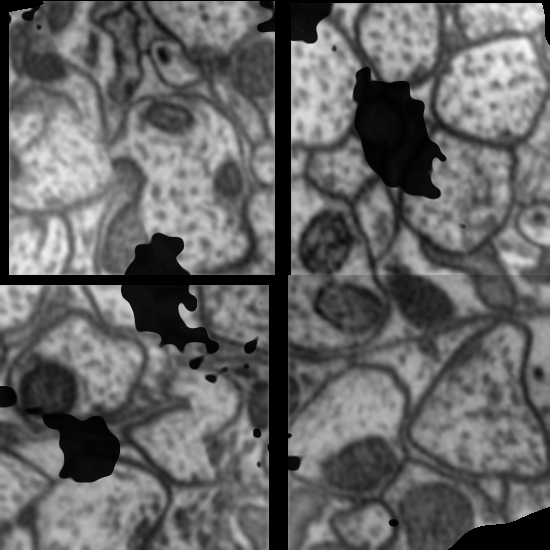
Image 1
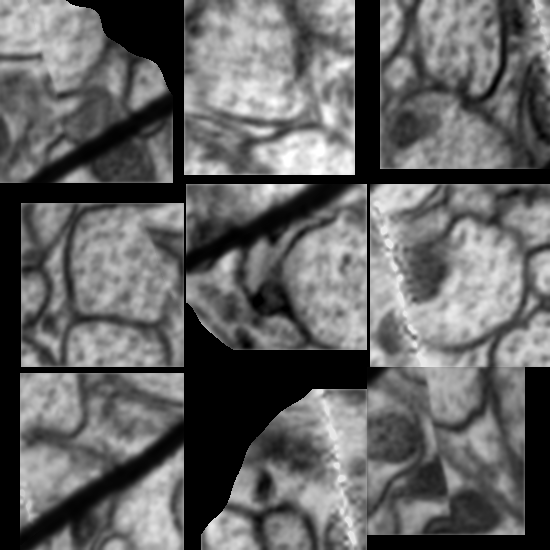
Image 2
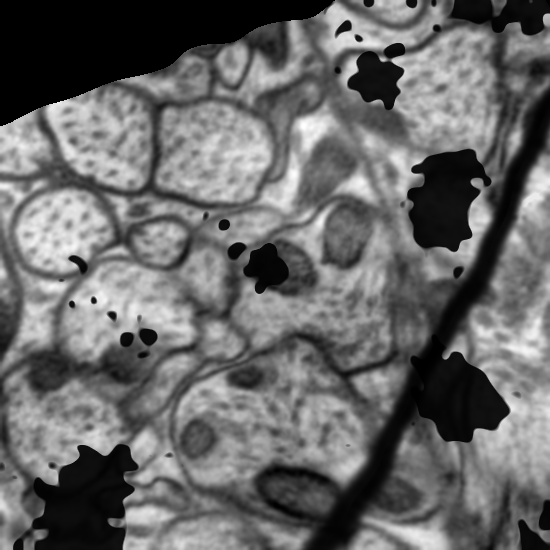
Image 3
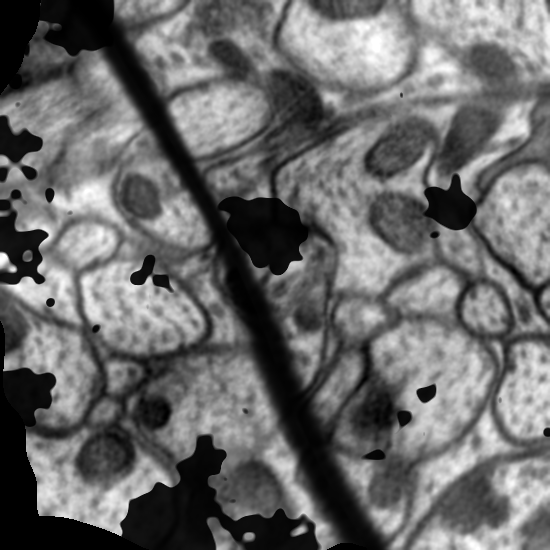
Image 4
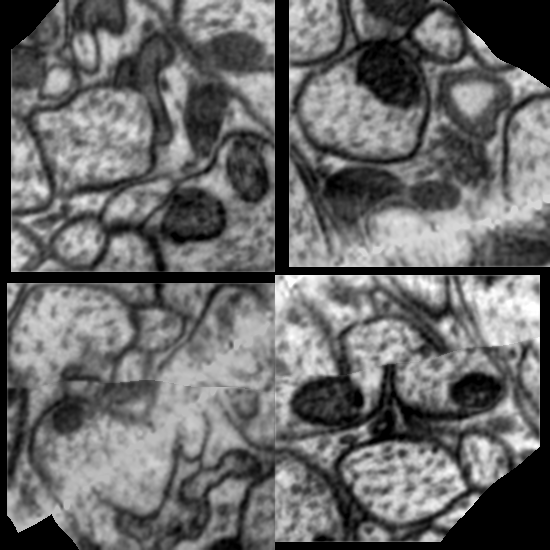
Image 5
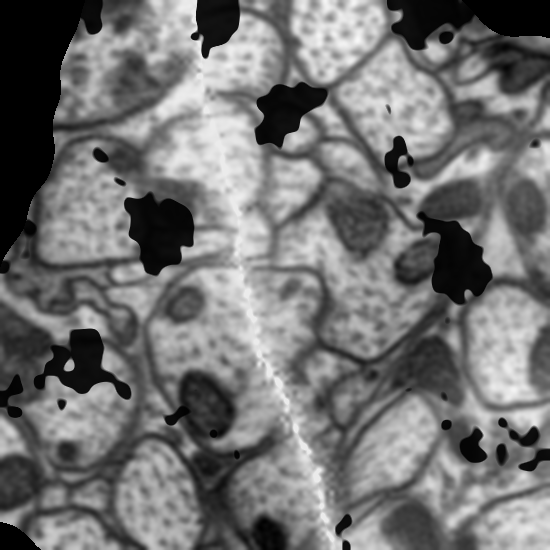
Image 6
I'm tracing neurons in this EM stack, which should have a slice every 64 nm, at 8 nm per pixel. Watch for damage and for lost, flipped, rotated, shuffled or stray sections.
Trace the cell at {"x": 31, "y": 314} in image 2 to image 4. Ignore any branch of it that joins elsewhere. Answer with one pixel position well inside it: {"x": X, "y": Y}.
{"x": 483, "y": 312}

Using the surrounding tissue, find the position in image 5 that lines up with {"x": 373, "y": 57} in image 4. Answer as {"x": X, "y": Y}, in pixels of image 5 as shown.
{"x": 329, "y": 105}

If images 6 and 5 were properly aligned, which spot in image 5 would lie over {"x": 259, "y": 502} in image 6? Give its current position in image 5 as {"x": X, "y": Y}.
{"x": 438, "y": 388}

